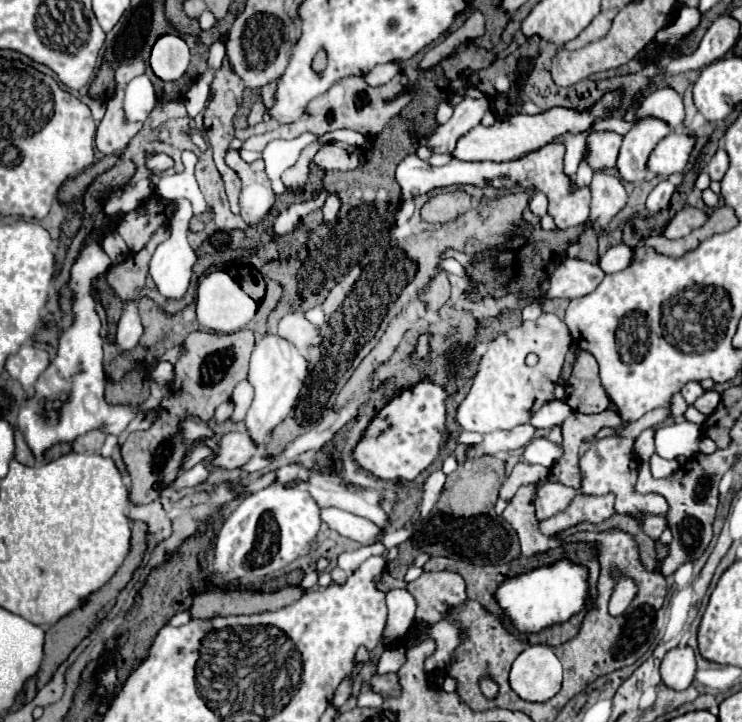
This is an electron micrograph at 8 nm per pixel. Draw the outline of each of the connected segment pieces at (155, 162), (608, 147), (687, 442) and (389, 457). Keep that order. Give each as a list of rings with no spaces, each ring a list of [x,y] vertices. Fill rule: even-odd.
[[[152,154],[148,157],[146,165],[151,172],[162,172],[166,168],[170,168],[174,162],[170,156],[166,154]]]
[[[590,134],[586,144],[590,148],[588,164],[592,166],[592,170],[606,170],[616,166],[620,142],[620,134]]]
[[[692,422],[666,424],[666,426],[654,428],[656,454],[660,454],[662,458],[670,458],[670,460],[680,454],[684,456],[698,454],[700,438],[702,438],[700,426]]]
[[[420,382],[412,388],[406,388],[372,420],[354,450],[354,460],[378,478],[414,480],[424,468],[432,464],[440,450],[446,422],[446,398],[446,390],[430,382]]]

